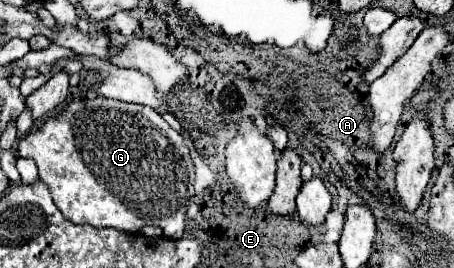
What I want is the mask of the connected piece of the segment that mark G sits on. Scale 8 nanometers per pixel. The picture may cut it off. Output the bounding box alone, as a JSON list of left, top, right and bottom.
[18,97,194,239]

